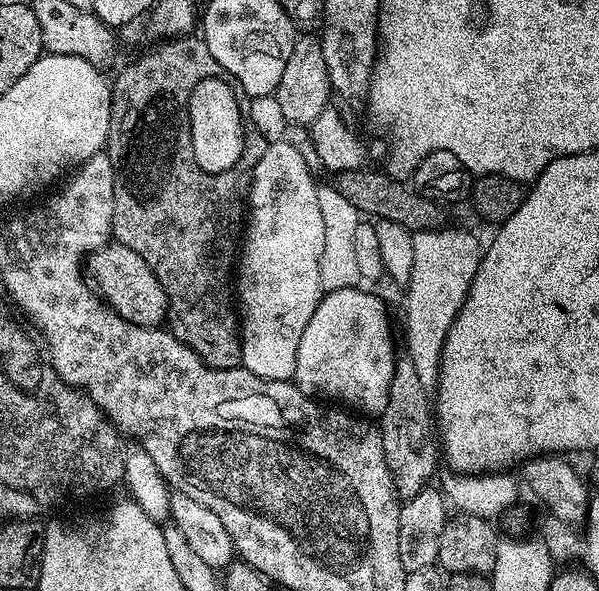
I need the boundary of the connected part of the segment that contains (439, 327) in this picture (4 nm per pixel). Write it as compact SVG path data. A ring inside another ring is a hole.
M449 227L424 229L421 233L412 234L415 249L414 266L407 284L409 290L409 349L407 356L415 363L415 372L419 374L419 383L427 387L436 386L437 376L441 373L441 352L447 339L447 331L451 331L451 323L459 315L463 303L469 294L471 283L475 279L475 271L481 262L483 245L465 233L452 233Z

